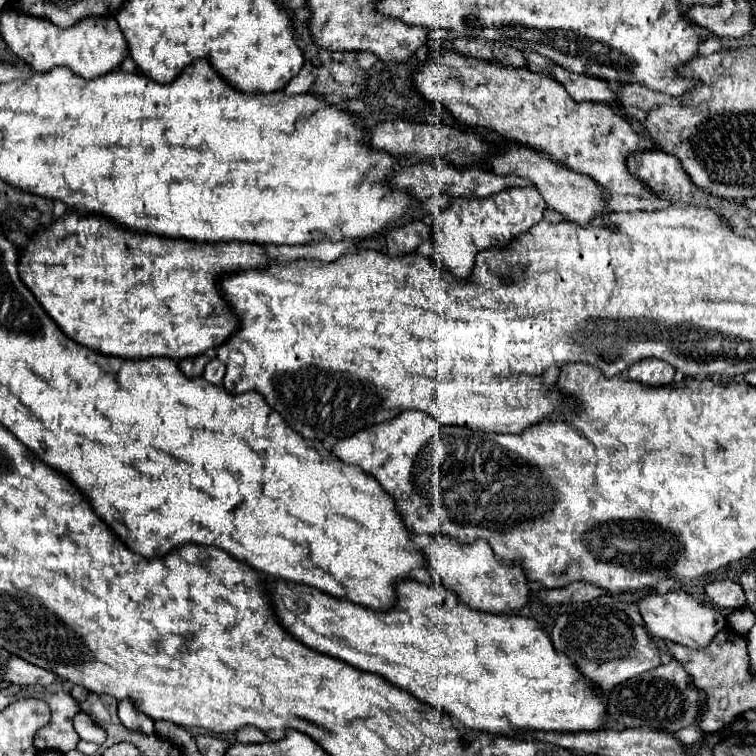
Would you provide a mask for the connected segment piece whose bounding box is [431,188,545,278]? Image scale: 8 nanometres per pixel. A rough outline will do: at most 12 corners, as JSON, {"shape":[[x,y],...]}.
{"shape":[[537,188],[454,198],[431,258],[468,278],[479,252],[539,222]]}

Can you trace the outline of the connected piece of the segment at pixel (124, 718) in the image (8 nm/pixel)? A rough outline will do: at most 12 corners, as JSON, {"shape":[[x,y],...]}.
{"shape":[[121,700],[117,714],[129,730],[153,734],[155,720]]}

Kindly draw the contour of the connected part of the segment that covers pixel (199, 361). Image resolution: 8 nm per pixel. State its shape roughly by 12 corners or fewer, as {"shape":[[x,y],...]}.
{"shape":[[207,354],[185,358],[179,370],[185,376],[201,376],[209,362]]}

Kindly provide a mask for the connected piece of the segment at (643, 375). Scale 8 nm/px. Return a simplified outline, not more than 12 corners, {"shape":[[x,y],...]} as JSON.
{"shape":[[641,360],[629,380],[651,386],[673,384],[675,368],[663,360]]}

